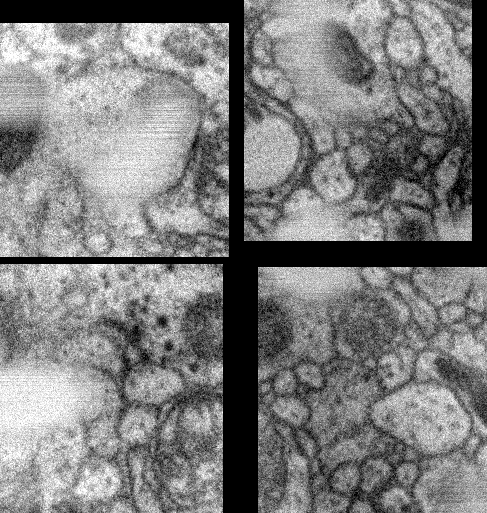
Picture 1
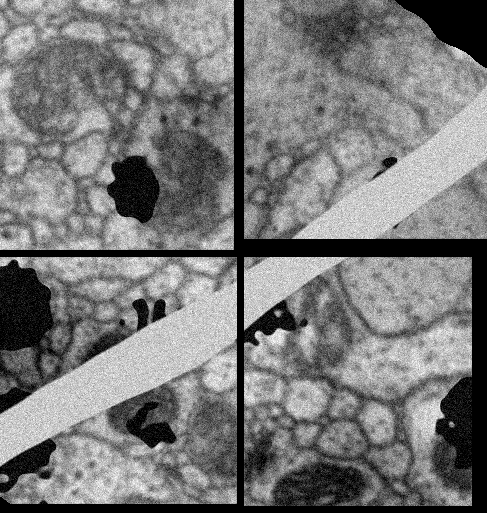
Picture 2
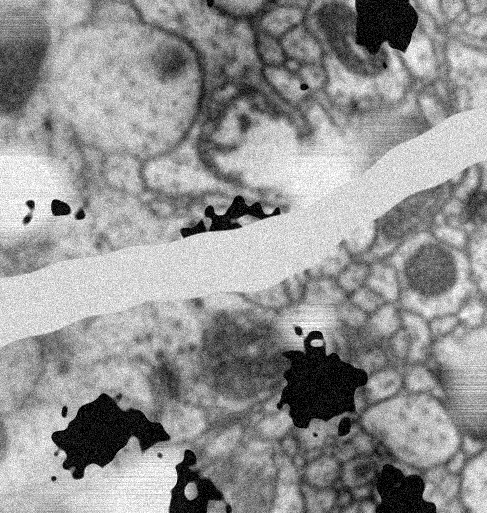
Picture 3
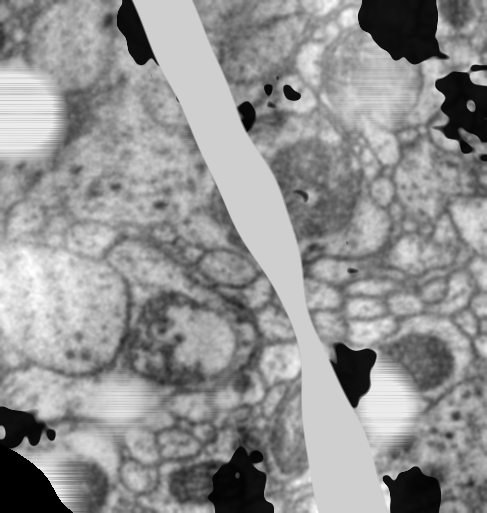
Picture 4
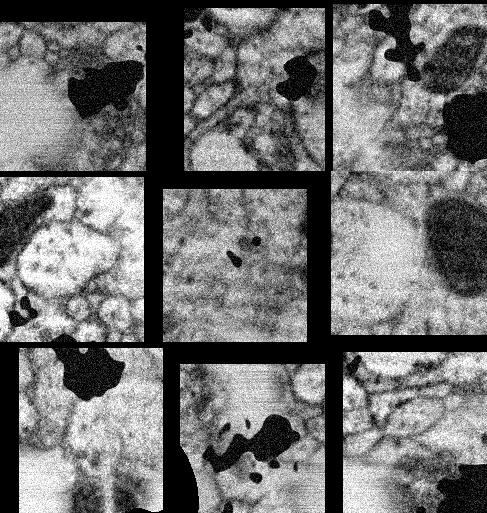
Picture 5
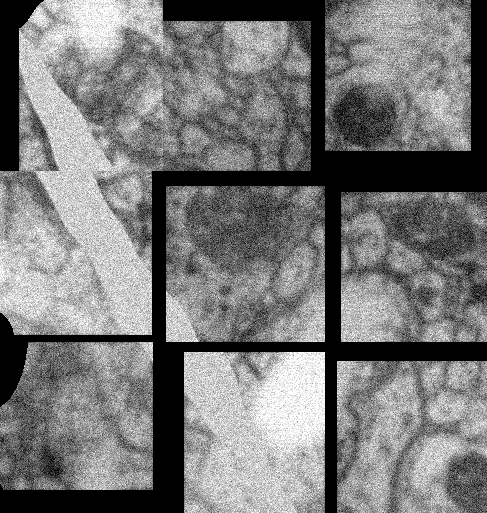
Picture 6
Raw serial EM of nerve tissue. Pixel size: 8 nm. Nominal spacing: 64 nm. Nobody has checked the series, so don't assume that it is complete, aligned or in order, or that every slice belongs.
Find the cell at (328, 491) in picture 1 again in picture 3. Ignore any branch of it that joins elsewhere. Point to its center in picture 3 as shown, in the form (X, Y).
(318, 503)

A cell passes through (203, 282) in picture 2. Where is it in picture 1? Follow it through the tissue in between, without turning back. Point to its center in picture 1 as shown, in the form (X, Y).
(302, 204)

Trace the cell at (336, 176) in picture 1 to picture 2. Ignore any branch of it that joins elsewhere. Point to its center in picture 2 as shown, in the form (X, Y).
(222, 370)

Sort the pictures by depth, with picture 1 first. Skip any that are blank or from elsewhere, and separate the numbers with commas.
1, 5, 3, 4, 6, 2

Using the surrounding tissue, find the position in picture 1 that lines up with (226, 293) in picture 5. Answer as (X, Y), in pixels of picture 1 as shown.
(54, 294)

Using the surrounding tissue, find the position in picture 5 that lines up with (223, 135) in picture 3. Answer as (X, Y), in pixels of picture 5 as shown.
(271, 152)

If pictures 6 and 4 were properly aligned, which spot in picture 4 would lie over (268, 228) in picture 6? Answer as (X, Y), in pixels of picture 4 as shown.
(307, 215)

